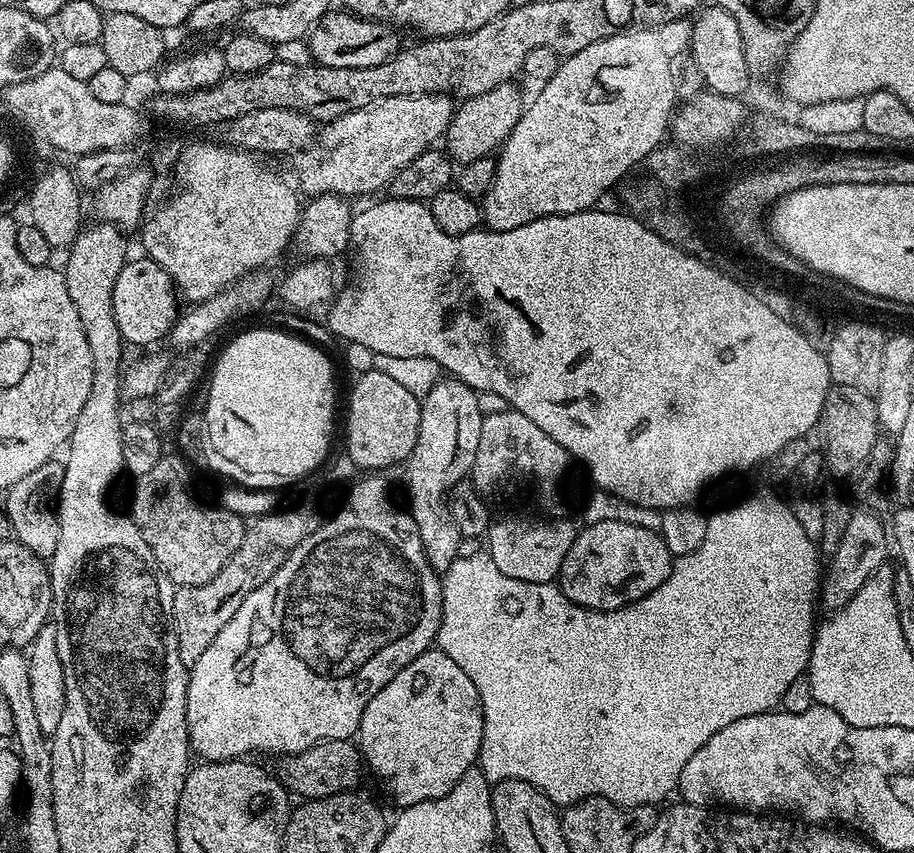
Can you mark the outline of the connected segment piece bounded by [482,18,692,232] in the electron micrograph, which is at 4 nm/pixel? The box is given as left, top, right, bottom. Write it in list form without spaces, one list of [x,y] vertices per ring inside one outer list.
[[[687,19],[671,20],[665,24],[656,24],[652,28],[633,28],[631,32],[619,32],[610,38],[602,38],[602,42],[594,42],[586,46],[586,50],[578,50],[574,55],[561,59],[554,78],[543,81],[540,93],[531,97],[530,103],[518,118],[518,126],[510,130],[508,137],[498,149],[495,157],[496,173],[490,190],[482,198],[482,224],[487,231],[505,232],[506,230],[518,230],[518,226],[526,226],[526,222],[534,222],[538,218],[546,218],[554,214],[574,214],[584,212],[587,208],[599,205],[600,199],[631,170],[640,166],[644,159],[655,148],[665,143],[670,132],[670,121],[674,116],[674,109],[678,104],[678,80],[672,77],[672,60],[689,51],[692,43],[692,26]]]

